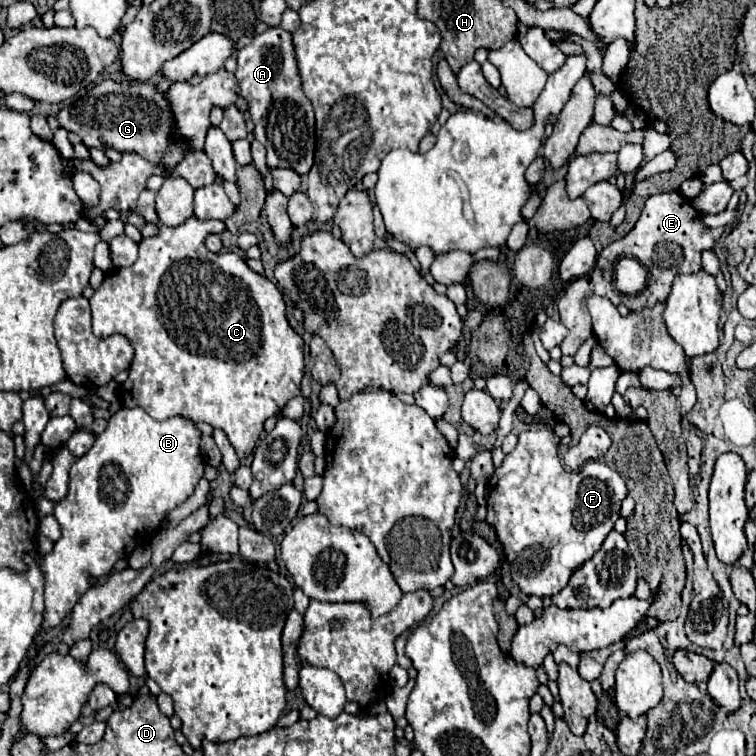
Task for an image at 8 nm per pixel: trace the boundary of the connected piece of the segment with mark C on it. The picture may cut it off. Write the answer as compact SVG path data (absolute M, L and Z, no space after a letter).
M145 188L141 194L139 194L139 200L137 200L137 208L133 210L135 214L139 214L141 218L145 218L145 222L151 222L159 228L159 232L153 236L153 238L145 238L139 242L139 258L133 266L129 268L115 268L113 274L109 272L103 280L103 284L99 286L99 290L91 296L91 316L93 316L93 334L95 336L111 336L115 332L127 336L135 348L135 358L133 358L133 364L129 368L129 380L127 380L127 386L129 386L129 400L123 400L125 406L139 406L143 408L149 416L153 416L155 420L167 420L171 416L183 416L183 418L189 418L193 422L207 422L211 424L213 428L221 428L233 450L237 452L239 458L245 458L251 454L251 450L255 448L255 442L263 430L263 424L269 416L273 416L279 408L283 408L283 404L293 398L293 396L299 396L299 384L301 384L301 378L303 378L303 338L291 328L289 320L287 320L287 314L285 314L285 300L283 300L283 294L279 292L279 288L269 282L267 278L263 278L261 274L253 272L245 260L241 260L237 254L213 254L205 248L205 238L211 234L211 232L223 232L225 230L225 224L221 220L199 220L197 216L191 216L187 218L183 224L179 224L177 228L171 228L171 226L165 226L161 220L159 220L159 214L157 214L157 208L155 208L155 198L157 198L157 192Z

